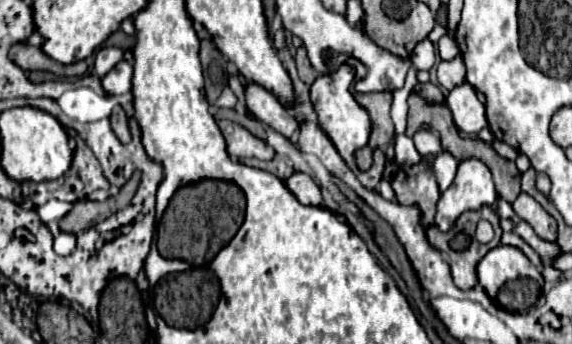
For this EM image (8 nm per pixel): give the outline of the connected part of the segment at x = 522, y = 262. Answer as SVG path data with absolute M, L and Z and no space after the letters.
M498 245L490 249L478 263L476 273L478 273L478 283L490 295L490 299L496 297L498 289L506 281L512 281L524 275L536 279L541 288L544 285L540 271L530 263L530 259L518 247L510 247L510 245Z

